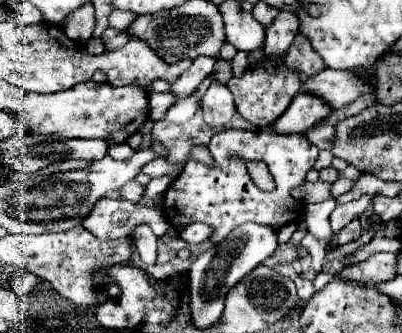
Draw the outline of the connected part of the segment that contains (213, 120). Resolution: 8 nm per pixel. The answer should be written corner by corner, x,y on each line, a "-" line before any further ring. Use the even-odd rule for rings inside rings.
212,83
202,97
202,111
204,111
204,121
210,127
224,127
236,113
230,89
226,85

